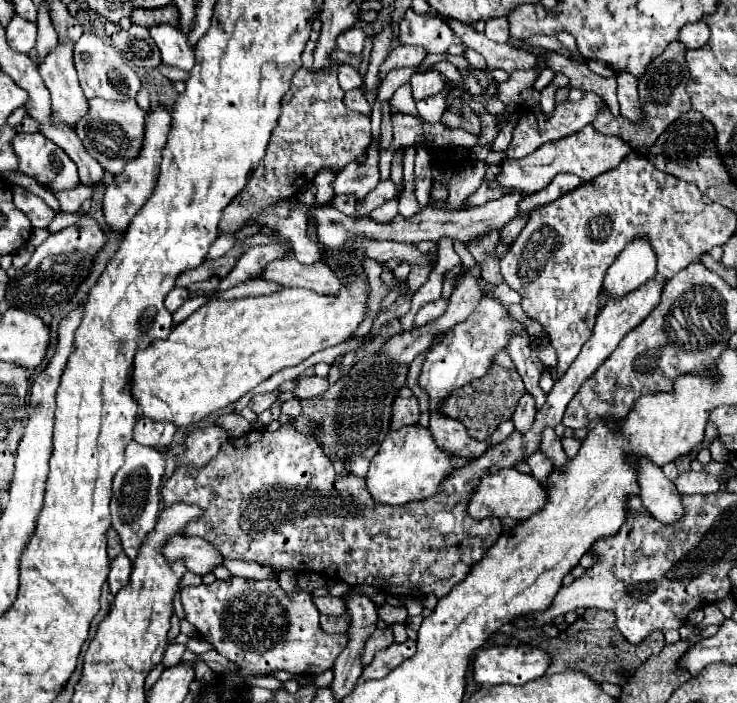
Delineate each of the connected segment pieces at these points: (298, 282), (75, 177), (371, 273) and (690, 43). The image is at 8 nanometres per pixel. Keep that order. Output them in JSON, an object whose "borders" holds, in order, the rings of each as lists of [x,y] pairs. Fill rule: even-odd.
{"borders":[[[[281,258],[267,264],[261,276],[291,288],[309,288],[315,290],[317,294],[337,296],[341,290],[339,276],[325,262],[315,262],[305,266],[299,264],[295,258]]],[[[41,132],[17,134],[13,148],[19,158],[21,172],[33,176],[51,192],[77,188],[81,184],[75,162]]],[[[369,258],[369,260],[363,260],[363,270],[367,274],[367,286],[369,286],[369,290],[379,290],[381,288],[379,274],[383,272],[383,264]]],[[[693,22],[681,28],[679,42],[685,44],[685,48],[701,48],[709,40],[709,28],[705,22]]]]}

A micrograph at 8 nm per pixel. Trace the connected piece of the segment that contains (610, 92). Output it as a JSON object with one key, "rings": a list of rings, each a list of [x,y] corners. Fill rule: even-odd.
{"rings":[[[549,52],[547,56],[549,56],[547,66],[553,68],[555,72],[563,72],[569,78],[569,84],[567,84],[569,88],[579,88],[581,92],[593,92],[593,94],[601,96],[607,102],[607,106],[611,108],[613,115],[619,116],[620,108],[617,96],[615,96],[617,84],[615,84],[613,76],[603,78],[603,76],[591,72],[587,64],[577,64],[555,52]]]}

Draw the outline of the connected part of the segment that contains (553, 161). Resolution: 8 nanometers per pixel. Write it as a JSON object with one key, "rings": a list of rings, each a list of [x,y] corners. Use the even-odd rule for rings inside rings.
{"rings":[[[585,126],[571,136],[539,146],[535,152],[531,152],[525,158],[519,158],[519,160],[505,158],[499,164],[501,172],[497,174],[495,182],[499,184],[499,188],[507,188],[511,192],[521,192],[527,196],[527,194],[535,194],[543,190],[555,178],[555,174],[561,174],[561,172],[571,172],[583,180],[591,180],[599,176],[599,172],[619,164],[619,160],[623,160],[627,152],[631,152],[631,148],[621,138],[605,136],[605,134],[599,134],[593,126]]]}

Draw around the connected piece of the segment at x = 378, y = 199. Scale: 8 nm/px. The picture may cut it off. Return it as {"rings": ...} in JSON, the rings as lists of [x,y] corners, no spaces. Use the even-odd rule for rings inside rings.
{"rings":[[[385,180],[385,182],[381,182],[381,184],[365,198],[363,204],[357,204],[355,216],[369,216],[373,208],[385,204],[387,200],[393,200],[393,198],[399,200],[399,198],[403,196],[403,192],[405,192],[405,184],[395,186],[393,180]]]}

